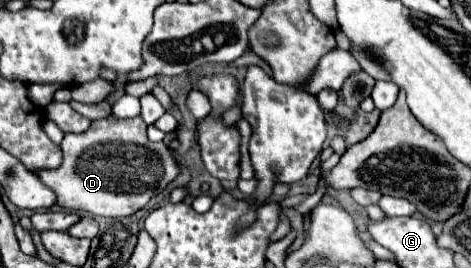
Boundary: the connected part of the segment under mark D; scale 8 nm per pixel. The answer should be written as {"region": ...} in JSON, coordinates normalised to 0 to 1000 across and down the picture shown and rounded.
{"region":[[[246,433],[200,448],[174,500],[140,500],[132,567],[136,597],[123,634],[76,642],[76,657],[119,724],[123,769],[157,791],[234,813],[280,806],[378,657],[369,582],[348,530],[314,522],[310,463],[297,433],[276,448]]]}

